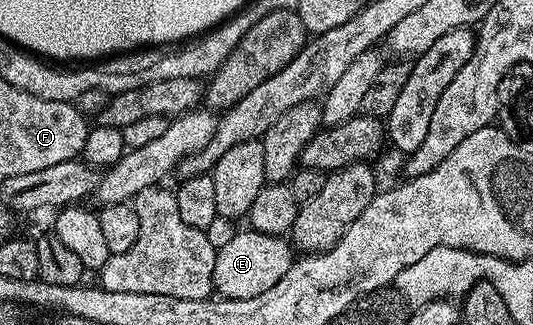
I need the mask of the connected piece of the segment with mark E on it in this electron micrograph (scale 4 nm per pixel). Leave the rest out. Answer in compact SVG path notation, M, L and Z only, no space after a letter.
M250 228L240 229L225 244L225 248L215 251L213 268L213 290L216 295L237 300L249 300L249 296L261 296L268 288L273 288L285 272L289 272L293 261L293 246L286 237L277 234L262 234Z

